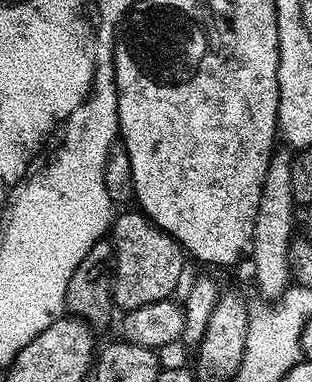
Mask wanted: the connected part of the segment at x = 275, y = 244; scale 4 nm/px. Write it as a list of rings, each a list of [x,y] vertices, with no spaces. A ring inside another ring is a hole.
[[[278,149],[270,156],[268,173],[260,189],[260,209],[256,209],[256,229],[249,246],[252,255],[254,251],[254,283],[267,301],[277,301],[292,283],[290,244],[296,233],[294,232],[296,204],[292,197],[290,172],[292,155],[289,150],[286,151]]]

